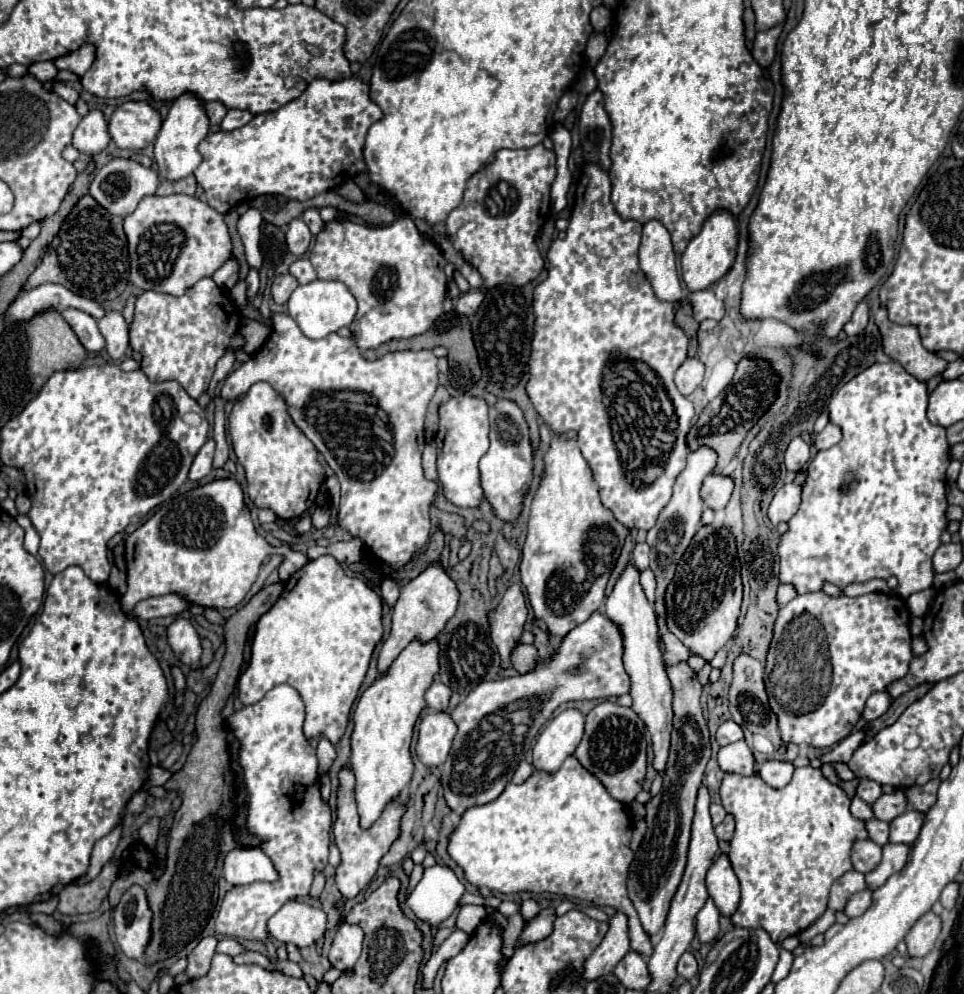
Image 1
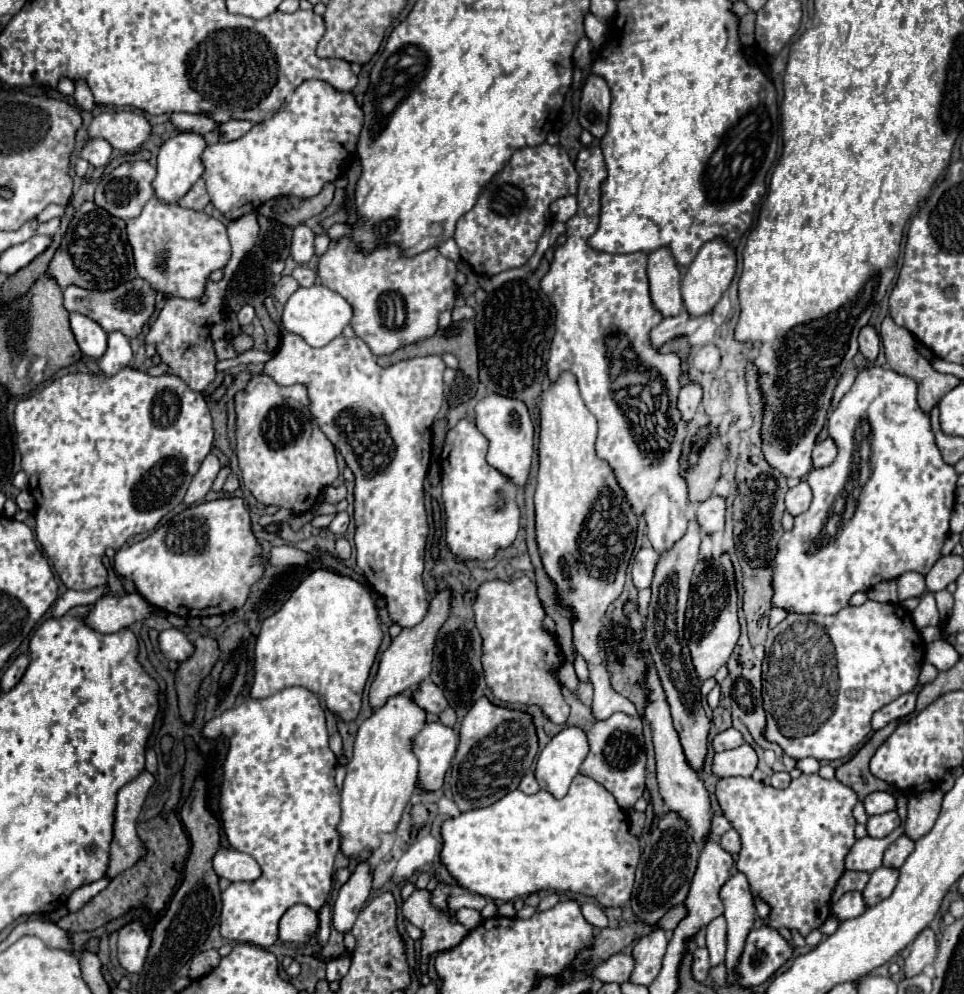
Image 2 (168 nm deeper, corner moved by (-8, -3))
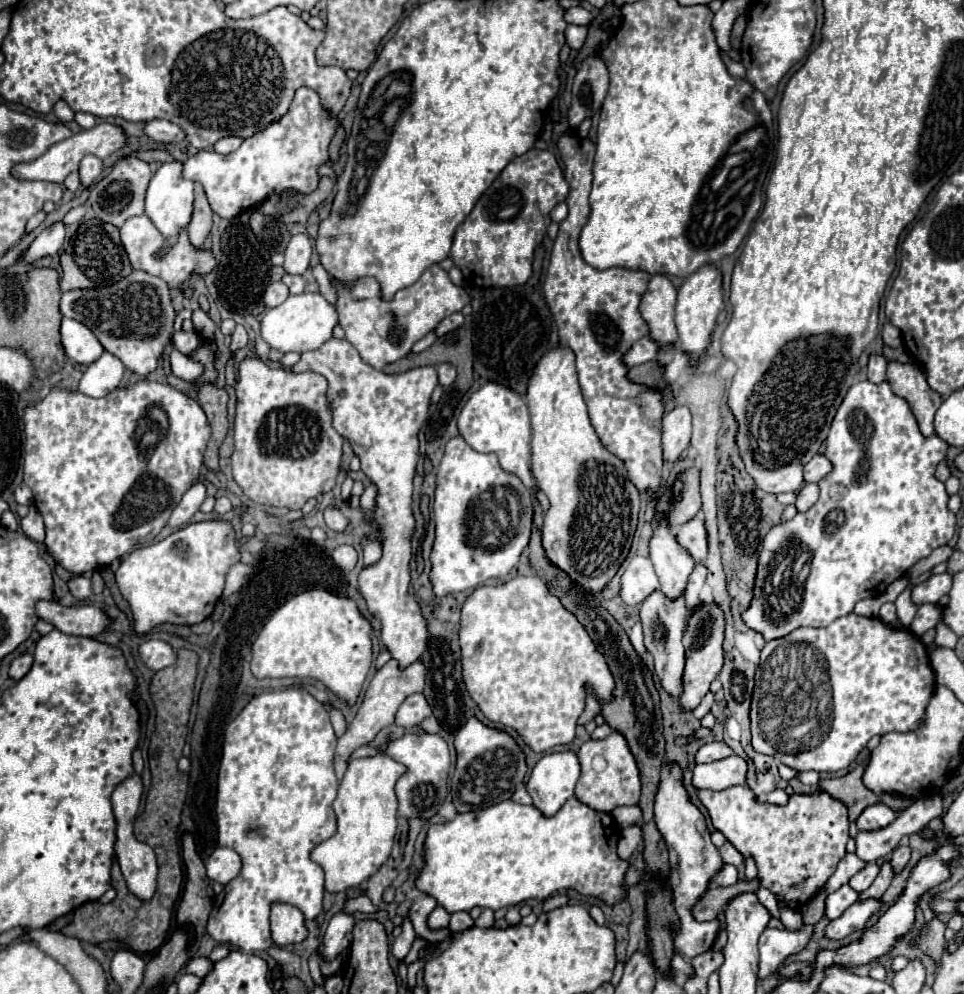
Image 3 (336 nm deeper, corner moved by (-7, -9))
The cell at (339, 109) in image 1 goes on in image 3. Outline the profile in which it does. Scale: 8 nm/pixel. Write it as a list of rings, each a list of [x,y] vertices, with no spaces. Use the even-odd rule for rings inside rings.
[[[302,87],[294,95],[290,111],[280,121],[274,121],[264,131],[244,139],[230,155],[220,155],[210,149],[198,151],[182,163],[182,177],[200,181],[210,207],[220,217],[232,219],[250,209],[252,203],[266,199],[270,193],[282,193],[286,189],[296,189],[298,193],[314,191],[320,179],[318,167],[328,161],[328,145],[336,129],[336,117],[326,117],[318,95],[312,89]]]

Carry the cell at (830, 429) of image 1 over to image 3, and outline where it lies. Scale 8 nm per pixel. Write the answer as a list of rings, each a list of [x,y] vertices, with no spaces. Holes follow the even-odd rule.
[[[814,455],[806,465],[804,465],[804,481],[806,483],[818,483],[824,475],[828,475],[832,469],[830,461],[824,455]]]

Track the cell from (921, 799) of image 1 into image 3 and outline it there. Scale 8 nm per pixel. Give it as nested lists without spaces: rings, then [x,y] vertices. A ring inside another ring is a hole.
[[[898,847],[898,849],[894,849],[894,853],[890,855],[890,865],[892,865],[894,875],[898,875],[898,873],[904,871],[908,859],[910,859],[910,847]]]

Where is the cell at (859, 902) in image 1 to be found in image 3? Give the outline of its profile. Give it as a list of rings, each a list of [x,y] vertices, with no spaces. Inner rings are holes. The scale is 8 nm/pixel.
[[[842,885],[838,891],[826,897],[826,917],[828,919],[840,917],[856,899],[858,899],[858,893],[850,885]]]

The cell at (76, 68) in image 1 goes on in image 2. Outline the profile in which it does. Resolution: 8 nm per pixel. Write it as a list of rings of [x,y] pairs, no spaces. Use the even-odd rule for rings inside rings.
[[[77,79],[77,83],[75,83],[75,95],[73,97],[77,101],[77,107],[81,107],[81,109],[93,109],[95,107],[93,93],[91,93],[91,89],[89,89],[89,85],[87,85],[85,79]]]

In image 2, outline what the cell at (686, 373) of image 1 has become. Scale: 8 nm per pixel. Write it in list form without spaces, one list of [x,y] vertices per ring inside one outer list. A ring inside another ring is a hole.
[[[689,381],[687,385],[681,387],[681,393],[679,393],[679,409],[683,413],[683,419],[693,419],[695,415],[695,409],[697,405],[701,403],[703,399],[703,389],[697,381]]]

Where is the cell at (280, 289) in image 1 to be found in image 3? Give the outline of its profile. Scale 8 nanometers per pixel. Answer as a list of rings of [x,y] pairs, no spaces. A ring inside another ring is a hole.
[[[276,281],[276,283],[270,283],[264,291],[264,305],[266,307],[278,307],[286,297],[288,297],[288,289],[286,285],[282,285],[282,281]]]

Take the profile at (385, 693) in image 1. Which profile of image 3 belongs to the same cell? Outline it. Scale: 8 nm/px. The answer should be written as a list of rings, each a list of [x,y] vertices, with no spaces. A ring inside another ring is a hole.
[[[384,751],[370,759],[350,761],[348,771],[340,781],[338,797],[332,803],[338,819],[338,829],[330,839],[318,843],[310,853],[312,861],[324,869],[324,889],[328,893],[346,893],[348,889],[362,885],[388,859],[396,833],[398,801],[394,797],[394,785],[400,775],[402,765],[386,757]]]

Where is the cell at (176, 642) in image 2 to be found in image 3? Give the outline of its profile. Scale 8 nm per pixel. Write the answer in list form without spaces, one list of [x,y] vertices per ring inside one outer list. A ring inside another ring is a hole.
[[[150,639],[150,641],[140,643],[138,655],[140,655],[142,663],[152,671],[160,671],[164,667],[170,667],[176,661],[174,649],[166,641],[158,641],[158,639]]]

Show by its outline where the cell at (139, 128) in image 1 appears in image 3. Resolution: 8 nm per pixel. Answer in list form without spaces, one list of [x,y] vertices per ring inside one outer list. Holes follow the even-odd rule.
[[[100,123],[88,131],[80,131],[60,143],[54,143],[44,155],[40,155],[36,161],[26,161],[26,163],[16,163],[12,167],[12,175],[20,181],[52,181],[52,183],[64,183],[64,179],[72,173],[78,171],[78,163],[86,155],[96,155],[100,159],[106,159],[110,153],[118,151],[124,145],[124,131],[118,125],[110,123]]]

